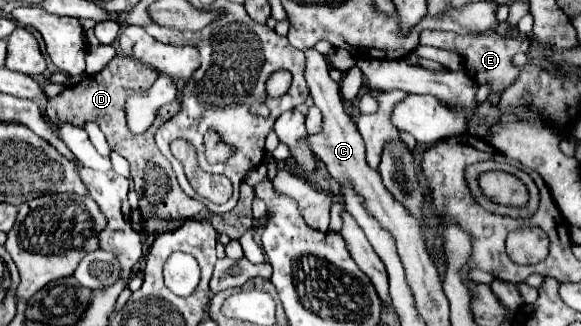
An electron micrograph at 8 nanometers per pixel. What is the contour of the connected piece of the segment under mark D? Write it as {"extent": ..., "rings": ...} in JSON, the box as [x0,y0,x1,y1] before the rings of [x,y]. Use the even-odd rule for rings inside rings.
{"extent":[46,56,254,240],"rings":[[[116,56],[96,76],[86,76],[78,84],[68,86],[56,98],[50,98],[46,114],[54,116],[56,126],[68,122],[72,126],[82,128],[86,122],[96,122],[100,126],[100,130],[104,132],[110,148],[130,162],[132,180],[134,180],[136,192],[140,194],[140,212],[142,212],[142,228],[144,228],[144,232],[162,234],[162,232],[168,232],[168,230],[174,230],[174,228],[182,226],[186,220],[200,218],[200,220],[212,220],[214,222],[214,218],[216,218],[218,232],[226,232],[232,240],[238,240],[252,224],[254,190],[248,184],[242,182],[240,200],[238,200],[236,208],[228,216],[224,214],[224,216],[218,218],[218,216],[210,214],[208,210],[204,210],[202,202],[196,202],[194,198],[184,194],[184,190],[178,186],[172,164],[162,156],[162,152],[158,150],[158,146],[154,142],[156,130],[160,128],[160,124],[170,120],[180,110],[180,102],[176,100],[176,102],[172,102],[168,106],[162,106],[156,112],[156,120],[152,122],[152,126],[144,134],[130,132],[130,128],[126,124],[126,112],[124,112],[124,108],[126,108],[126,90],[134,90],[134,86],[152,86],[156,78],[158,78],[158,72],[148,68],[146,64],[134,62],[132,58],[126,58],[126,56]],[[224,224],[226,224],[226,230],[224,230]]]}

